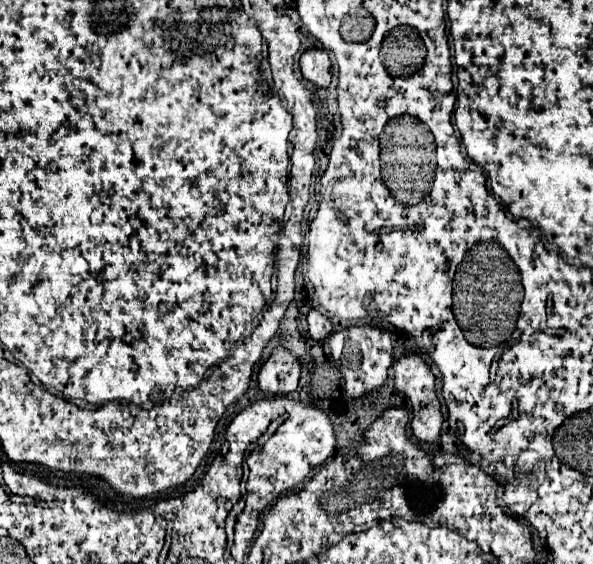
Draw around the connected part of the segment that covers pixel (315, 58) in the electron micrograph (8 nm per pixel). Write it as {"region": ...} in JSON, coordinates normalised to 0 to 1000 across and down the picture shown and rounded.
{"region":[[[519,85],[509,99],[506,99],[506,124],[509,135],[523,145],[530,145],[540,156],[553,156],[560,131],[556,131],[560,110],[550,89],[540,85]]]}

